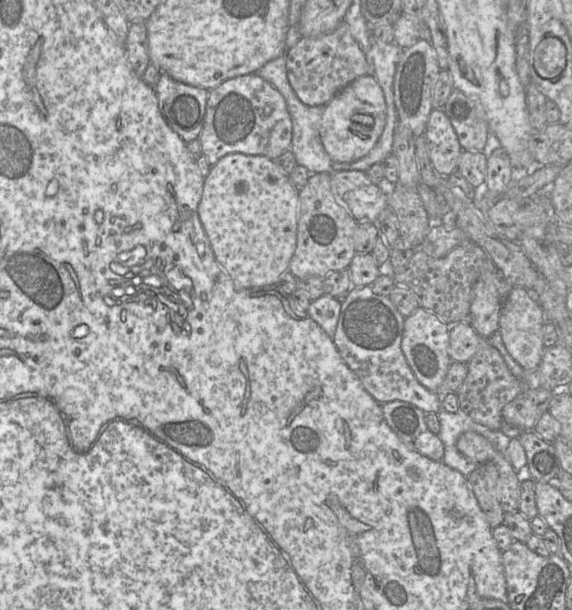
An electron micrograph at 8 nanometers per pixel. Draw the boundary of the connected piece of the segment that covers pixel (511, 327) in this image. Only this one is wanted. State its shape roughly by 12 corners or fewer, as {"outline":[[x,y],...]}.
{"outline":[[510,290],[499,329],[526,372],[542,360],[544,311],[528,291]]}

